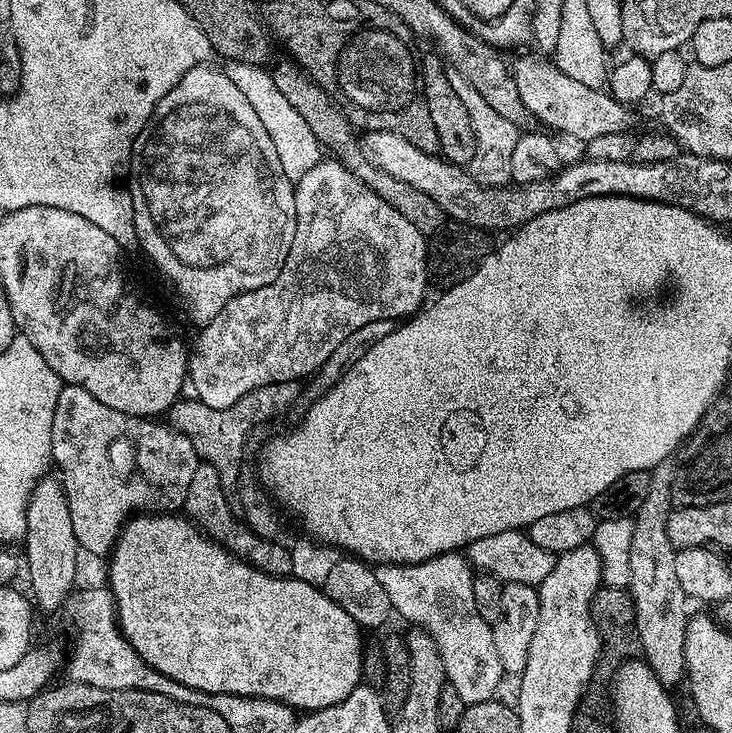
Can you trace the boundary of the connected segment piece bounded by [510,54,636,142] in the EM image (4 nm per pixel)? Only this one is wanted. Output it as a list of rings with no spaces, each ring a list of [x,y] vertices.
[[[520,54],[510,64],[518,94],[526,106],[529,117],[541,120],[549,129],[565,132],[580,142],[587,142],[606,134],[627,133],[636,124],[636,116],[627,104],[619,104],[607,91],[591,88],[575,78],[566,78],[551,59],[540,54]]]

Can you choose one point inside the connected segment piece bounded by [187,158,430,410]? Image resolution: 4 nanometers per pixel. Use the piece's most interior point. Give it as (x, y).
(354, 259)

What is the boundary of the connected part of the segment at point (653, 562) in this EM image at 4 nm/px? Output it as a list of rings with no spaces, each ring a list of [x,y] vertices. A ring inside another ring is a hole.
[[[671,459],[663,460],[662,463],[658,465],[657,468],[651,469],[652,477],[650,478],[650,490],[646,493],[646,498],[642,501],[642,506],[634,517],[634,539],[630,542],[630,582],[628,583],[628,588],[632,593],[632,601],[634,602],[634,610],[636,611],[636,635],[640,650],[643,650],[643,657],[645,663],[649,664],[655,672],[655,676],[659,678],[665,688],[672,690],[675,689],[674,686],[678,685],[680,680],[686,674],[685,669],[685,638],[686,638],[686,626],[688,625],[688,617],[690,615],[690,609],[688,609],[689,601],[686,599],[684,591],[682,590],[682,585],[678,583],[678,577],[676,571],[674,570],[674,558],[677,554],[677,549],[673,548],[670,538],[666,534],[666,522],[670,518],[672,509],[674,507],[672,503],[672,485],[674,483],[674,464]]]

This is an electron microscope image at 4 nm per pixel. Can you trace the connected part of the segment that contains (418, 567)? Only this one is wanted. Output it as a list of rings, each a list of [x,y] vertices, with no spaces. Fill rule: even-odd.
[[[457,551],[436,555],[426,562],[416,564],[381,564],[375,567],[375,578],[382,583],[393,611],[406,620],[414,623],[415,627],[430,633],[442,656],[445,679],[454,686],[457,696],[463,705],[473,704],[493,699],[502,678],[505,677],[504,667],[495,649],[492,624],[481,618],[477,602],[474,599],[473,582],[476,579],[467,559]]]

